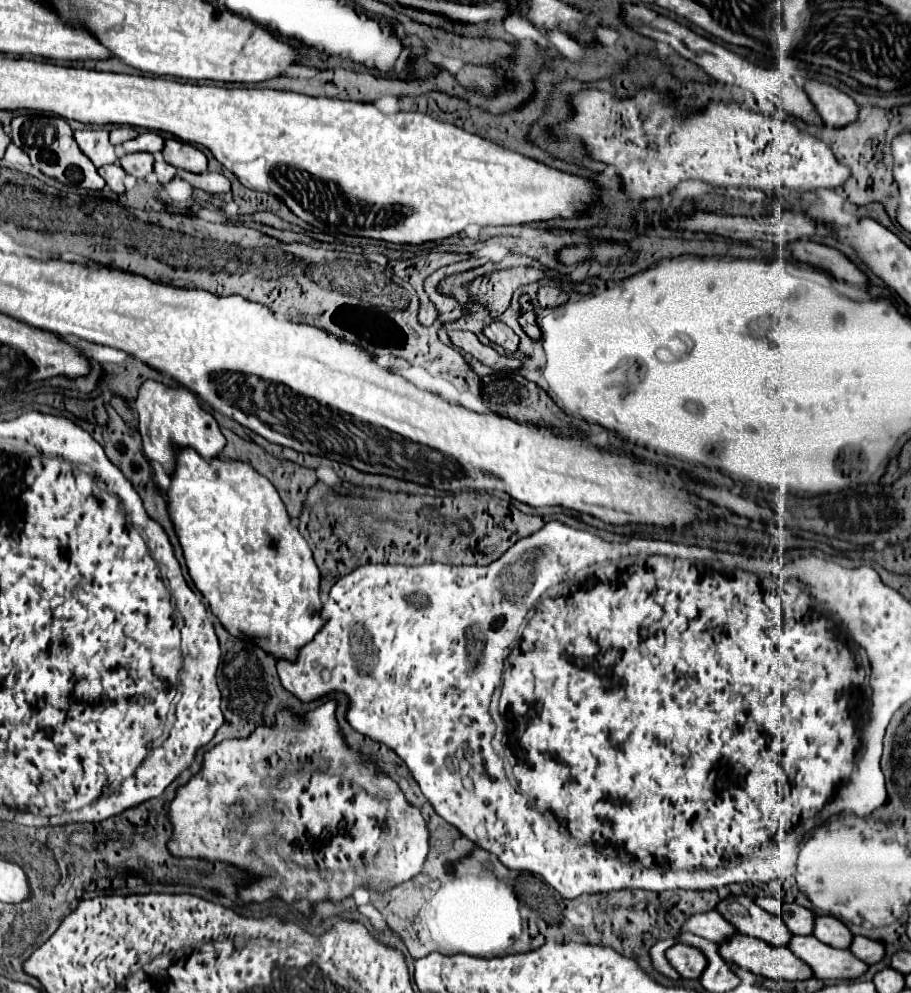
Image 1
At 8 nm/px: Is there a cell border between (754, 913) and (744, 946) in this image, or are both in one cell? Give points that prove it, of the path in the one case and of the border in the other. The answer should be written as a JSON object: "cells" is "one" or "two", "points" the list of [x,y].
{"cells":"two","points":[[738,934],[748,935],[754,937],[755,939],[760,939],[761,941],[765,941],[765,943],[768,943],[769,945],[783,947],[789,946]]}

